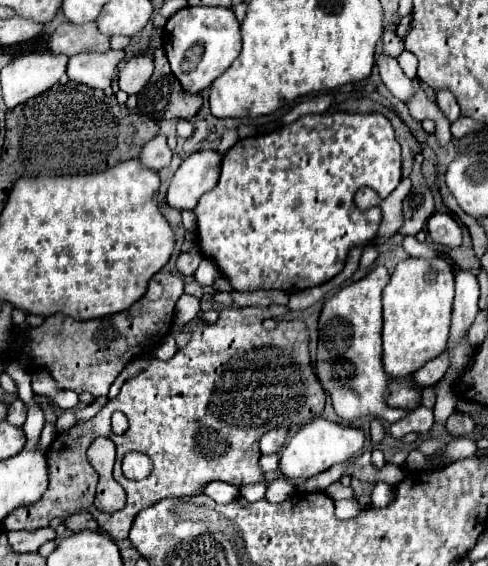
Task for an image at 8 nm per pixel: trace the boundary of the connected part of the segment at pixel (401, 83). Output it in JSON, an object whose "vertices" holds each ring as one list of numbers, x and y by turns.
{"vertices":[[377,52,375,62,377,62,377,68,379,68,381,80,389,88,389,92,395,98,399,98,401,102,407,102,411,98,411,94,413,94,413,86,411,86,411,80,399,68,397,58,393,58,393,56,385,54,385,52]]}

